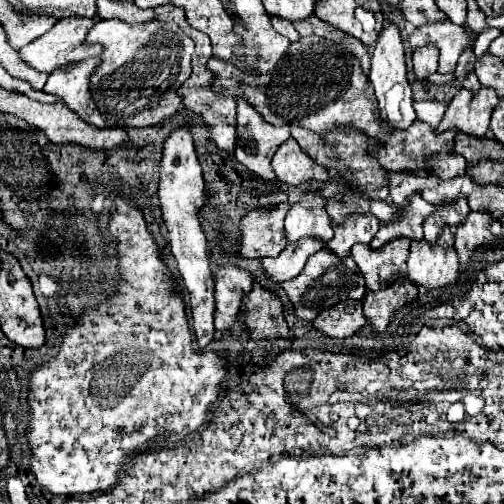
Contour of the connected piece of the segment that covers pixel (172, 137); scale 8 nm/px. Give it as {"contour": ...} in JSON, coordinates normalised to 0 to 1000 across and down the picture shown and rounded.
{"contour":[[[349,256],[325,280],[313,391],[317,391],[321,431],[333,450],[341,506],[353,522],[353,538],[357,538],[361,558],[377,585],[389,681],[393,681],[393,688],[405,688],[425,673],[425,661],[429,661],[429,653],[425,653],[429,597],[425,597],[425,554],[421,554],[417,522],[413,522],[413,506],[409,506],[409,470],[401,462],[401,450],[397,450],[397,438],[389,427],[389,419],[405,407],[405,355],[401,355],[401,335],[397,335],[393,312],[385,304],[381,268],[373,256]]]}

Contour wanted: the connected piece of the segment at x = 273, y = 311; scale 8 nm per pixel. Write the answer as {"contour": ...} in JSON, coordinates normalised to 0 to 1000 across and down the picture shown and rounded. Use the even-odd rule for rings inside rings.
{"contour":[[[504,562],[500,577],[484,597],[488,617],[480,621],[488,665],[500,677],[536,677],[536,673],[575,673],[571,645],[560,625],[560,601],[548,585],[524,577]]]}

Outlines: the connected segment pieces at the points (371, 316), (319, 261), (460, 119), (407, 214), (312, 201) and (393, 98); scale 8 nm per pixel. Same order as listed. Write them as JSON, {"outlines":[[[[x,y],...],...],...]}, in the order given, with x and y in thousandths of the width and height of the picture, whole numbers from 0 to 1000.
{"outlines":[[[[790,554],[758,577],[738,577],[722,593],[722,625],[738,649],[742,665],[766,661],[778,625],[806,601],[825,593],[829,573],[810,554]]],[[[635,494],[631,502],[611,510],[607,530],[599,534],[595,546],[556,562],[552,569],[563,573],[571,593],[579,597],[583,629],[615,641],[635,625],[635,617],[643,617],[643,609],[655,609],[659,601],[675,601],[683,593],[718,593],[722,550],[710,538],[698,510],[687,510],[687,514],[675,518],[663,502],[651,502],[651,494]]],[[[956,173],[944,188],[913,177],[889,208],[881,236],[865,252],[865,264],[877,264],[885,256],[909,256],[913,264],[929,264],[933,272],[960,272],[968,264],[972,232],[984,208],[988,192],[980,177]]],[[[817,387],[810,395],[813,403],[802,411],[802,431],[786,442],[774,446],[754,446],[754,458],[746,462],[742,478],[734,482],[738,494],[758,494],[770,478],[786,478],[786,470],[810,470],[813,478],[837,478],[841,462],[837,462],[837,446],[845,438],[845,431],[853,431],[865,411],[845,403],[833,387]]],[[[635,379],[607,383],[591,403],[575,411],[563,435],[563,462],[571,482],[587,482],[595,470],[623,470],[643,478],[659,474],[659,442],[643,419],[643,391]]],[[[762,50],[750,85],[738,101],[738,137],[734,137],[734,165],[742,173],[750,208],[754,208],[754,236],[782,256],[810,256],[829,232],[817,212],[817,177],[806,157],[806,125],[802,125],[802,93],[794,65],[782,50]]]]}

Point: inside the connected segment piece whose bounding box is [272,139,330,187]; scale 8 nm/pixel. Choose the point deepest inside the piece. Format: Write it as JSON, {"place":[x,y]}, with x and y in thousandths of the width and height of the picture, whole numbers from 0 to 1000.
{"place":[577,327]}

